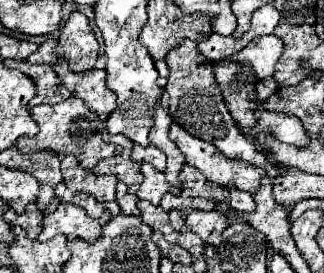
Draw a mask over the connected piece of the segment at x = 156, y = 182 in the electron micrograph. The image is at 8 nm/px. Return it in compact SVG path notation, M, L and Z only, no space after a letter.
M150 169L146 179L140 183L140 185L132 185L130 187L130 193L134 193L138 199L146 199L150 201L152 205L160 205L160 199L172 191L174 195L180 195L182 189L176 189L174 185L170 185L164 177L162 171L156 171L156 169Z

